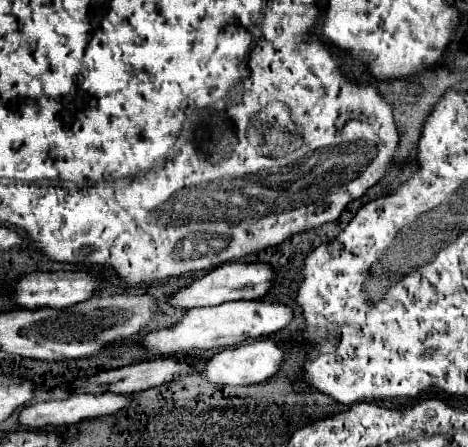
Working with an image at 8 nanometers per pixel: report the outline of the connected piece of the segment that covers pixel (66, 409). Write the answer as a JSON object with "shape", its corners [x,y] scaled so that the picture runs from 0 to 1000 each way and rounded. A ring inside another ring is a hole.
{"shape":[[[171,879],[150,884],[132,897],[77,902],[47,915],[38,942],[51,955],[85,960],[98,951],[158,951],[179,937],[222,933],[252,924],[256,915],[282,906],[282,884],[265,879]]]}

